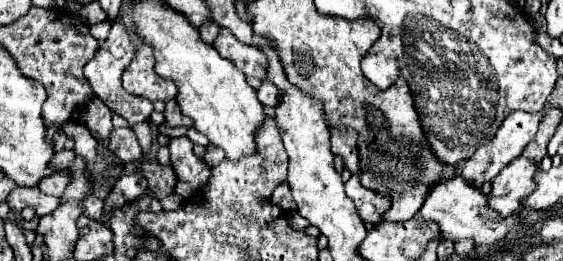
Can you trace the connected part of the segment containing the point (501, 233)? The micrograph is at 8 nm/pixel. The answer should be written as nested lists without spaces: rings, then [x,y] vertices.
[[[456,175],[450,181],[434,185],[420,209],[420,215],[426,221],[434,221],[440,227],[440,233],[444,239],[450,239],[450,241],[474,239],[476,243],[486,243],[486,245],[496,245],[500,239],[504,239],[506,233],[514,229],[522,217],[520,213],[514,213],[502,219],[496,211],[488,207],[488,197],[482,195],[480,189],[474,189],[472,185],[468,185],[460,175]]]

